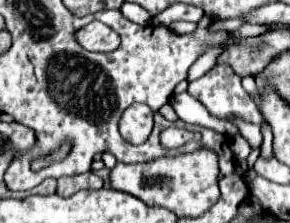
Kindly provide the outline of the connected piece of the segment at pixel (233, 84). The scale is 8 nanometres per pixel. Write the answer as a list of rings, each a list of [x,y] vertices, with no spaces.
[[[216,65],[206,75],[196,79],[188,85],[188,93],[196,97],[210,115],[218,119],[244,119],[248,123],[262,125],[264,119],[250,99],[250,95],[244,91],[240,77],[226,65]]]

